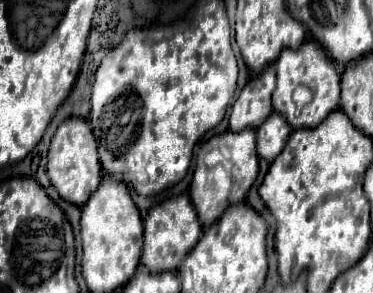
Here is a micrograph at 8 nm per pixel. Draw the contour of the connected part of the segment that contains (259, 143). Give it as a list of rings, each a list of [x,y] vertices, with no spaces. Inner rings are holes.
[[[270,113],[268,119],[256,129],[256,147],[258,155],[264,157],[266,161],[274,161],[276,155],[282,151],[288,135],[290,135],[290,125],[280,113]]]

